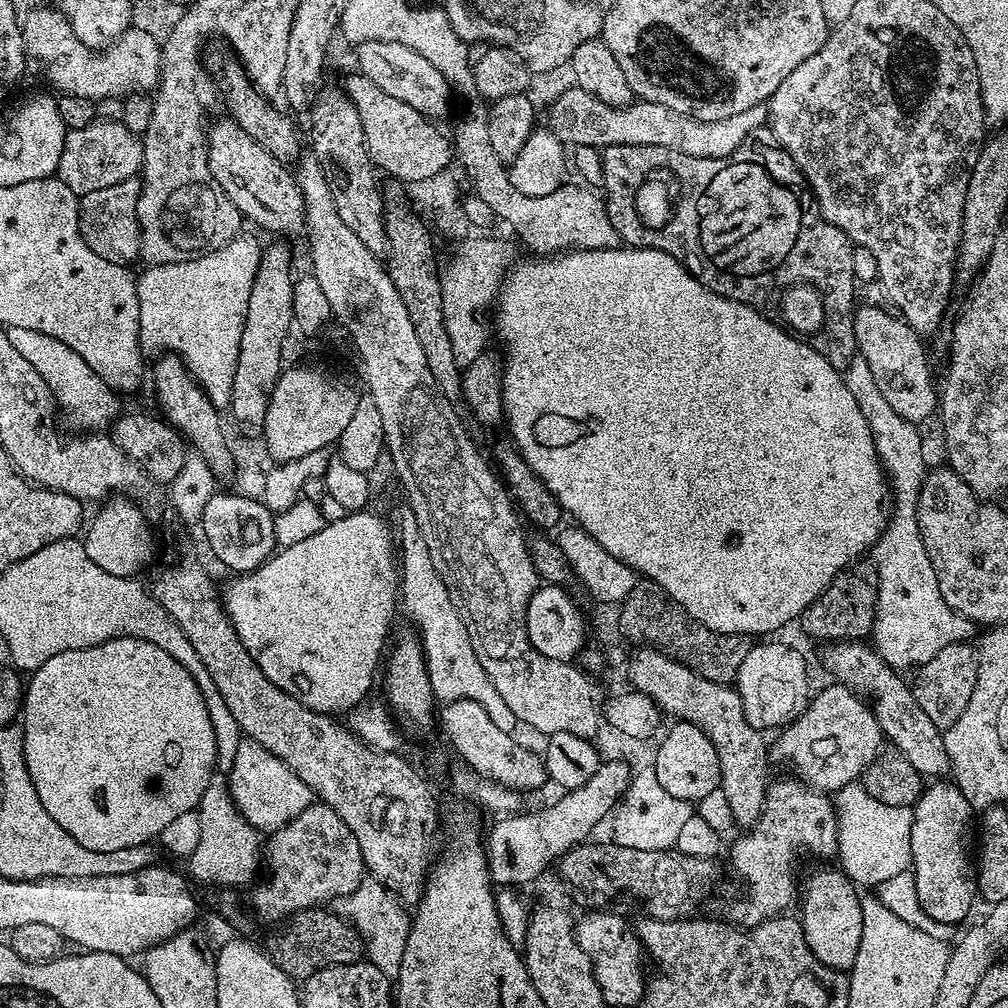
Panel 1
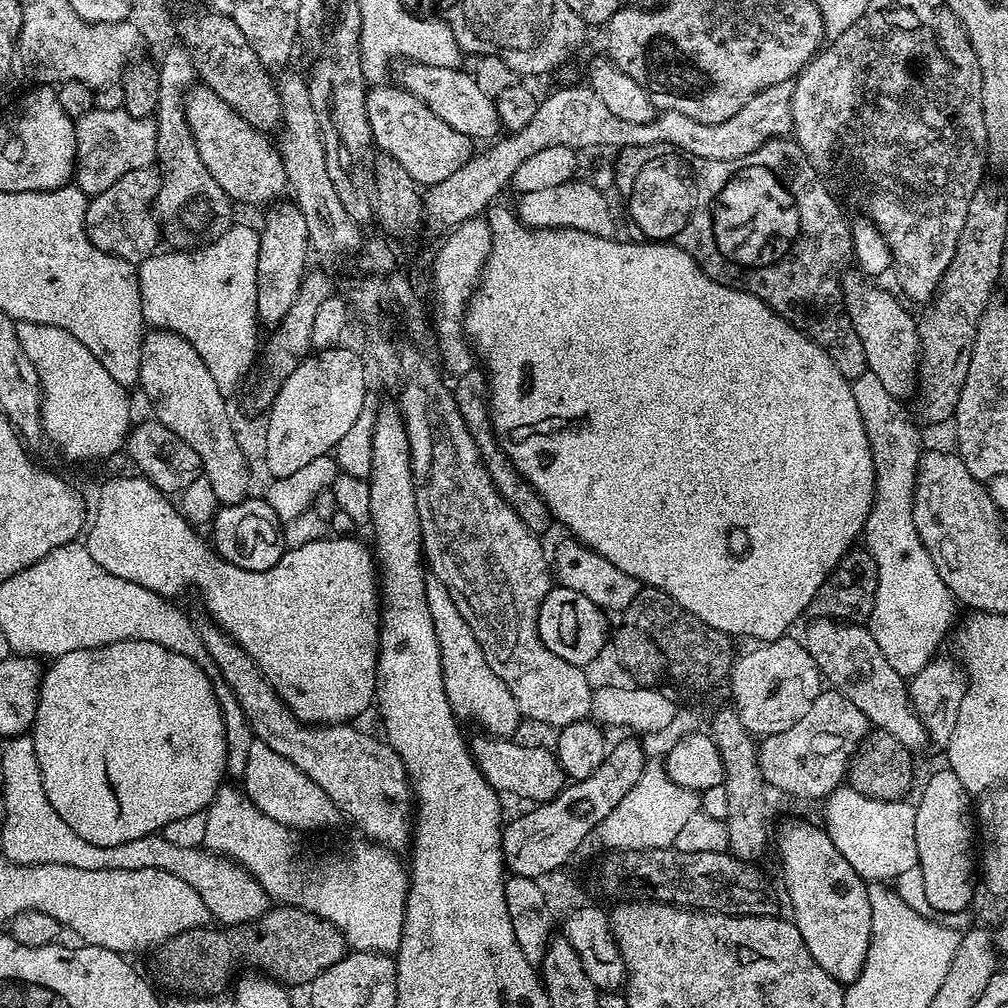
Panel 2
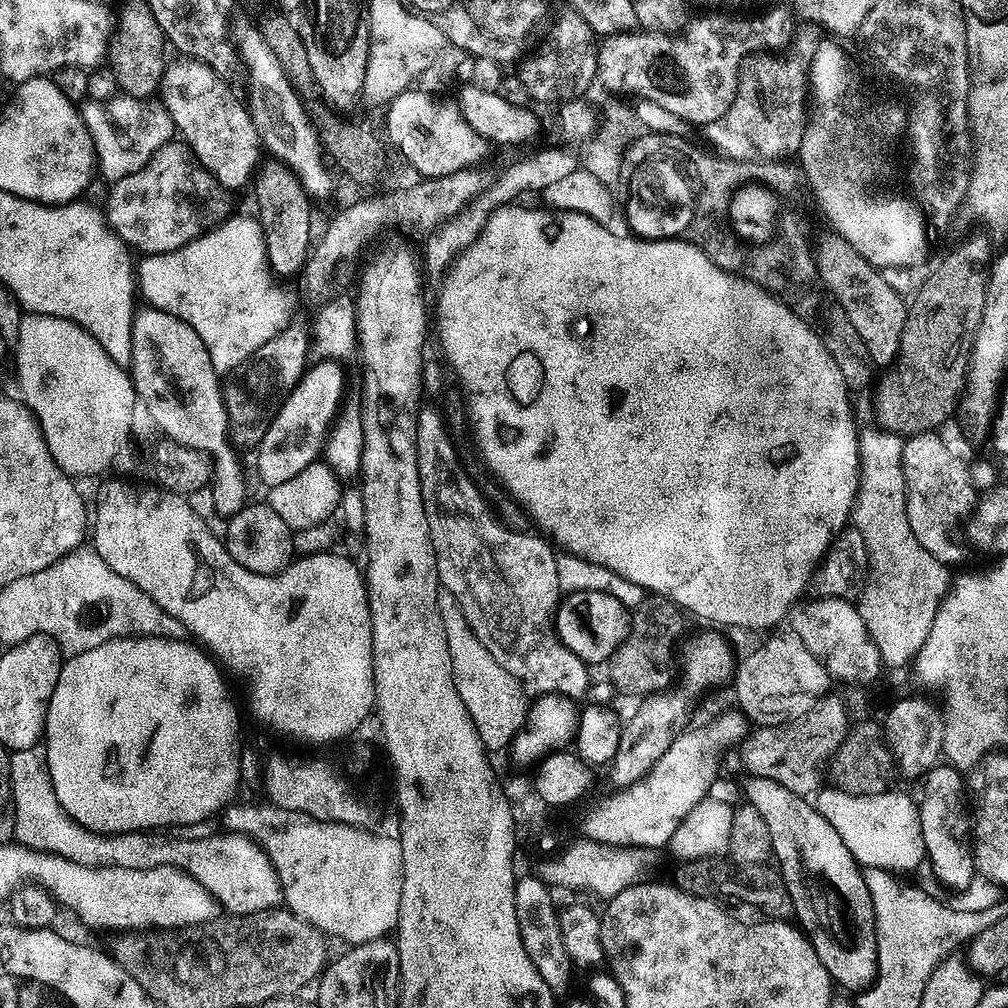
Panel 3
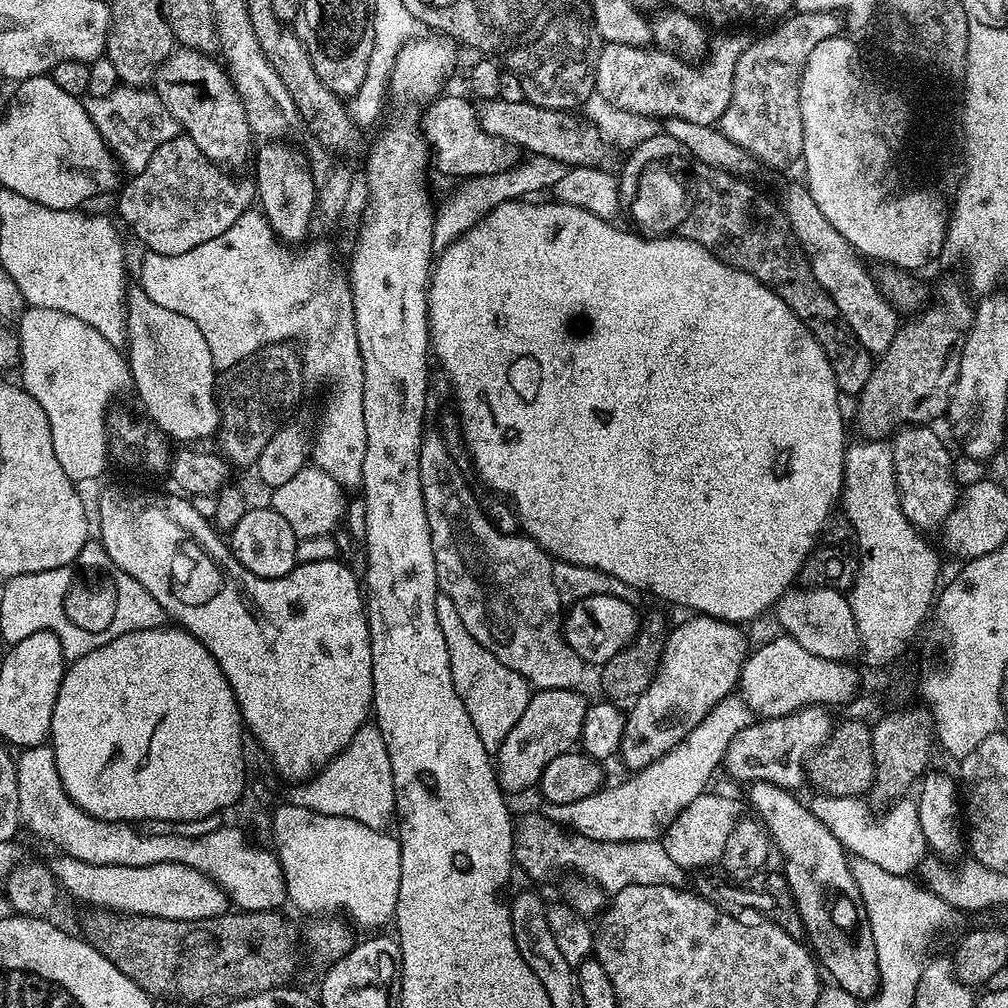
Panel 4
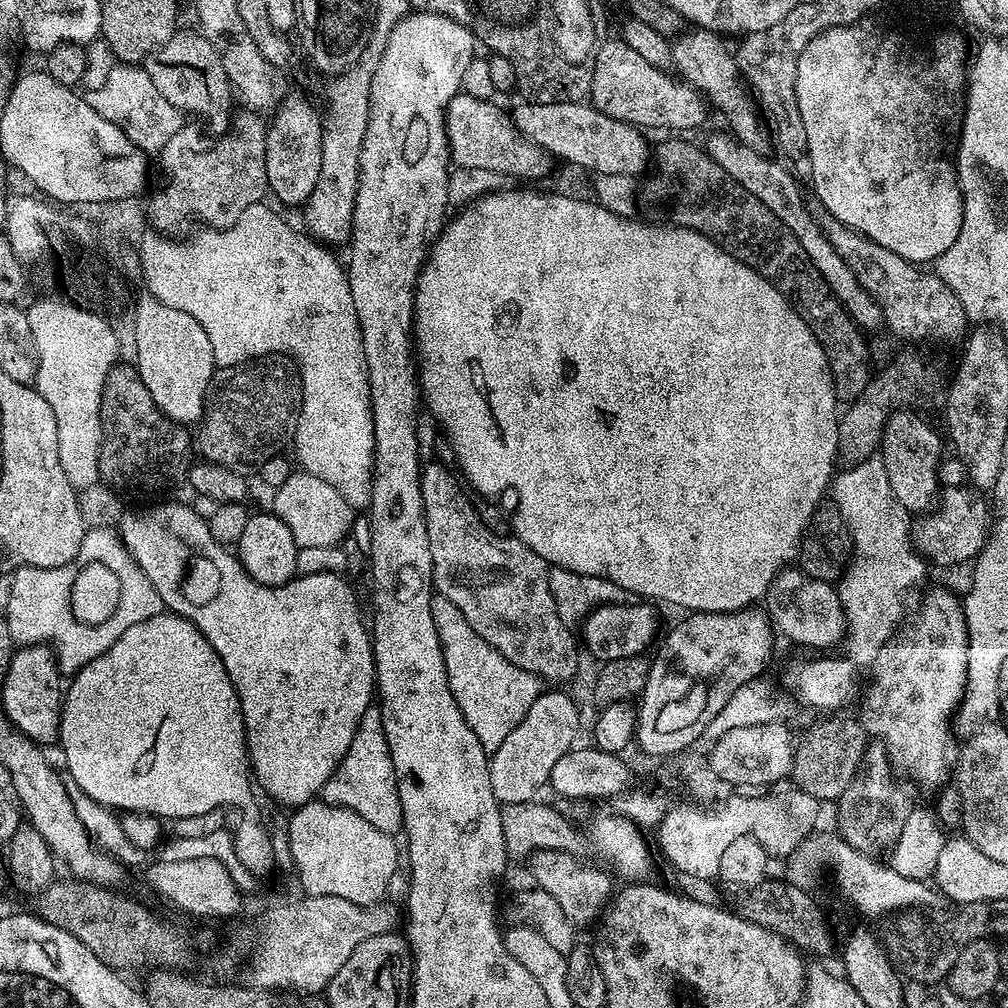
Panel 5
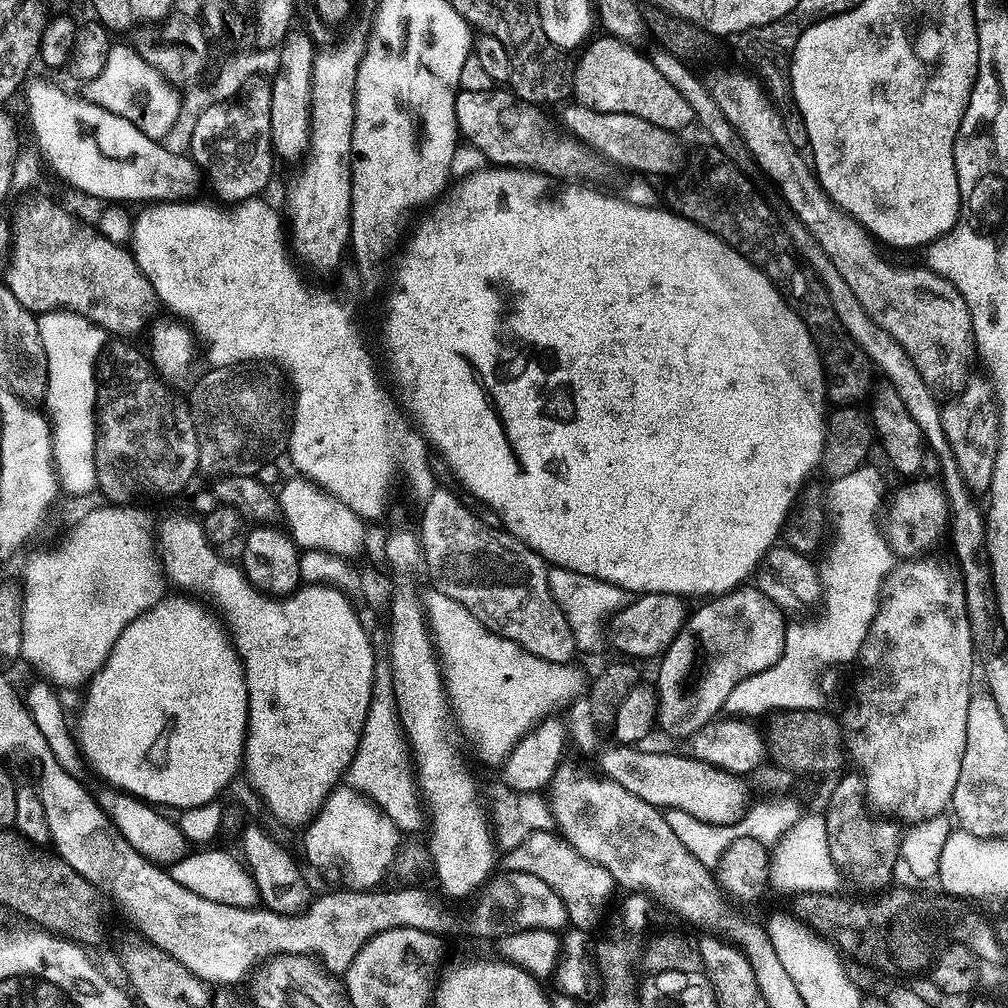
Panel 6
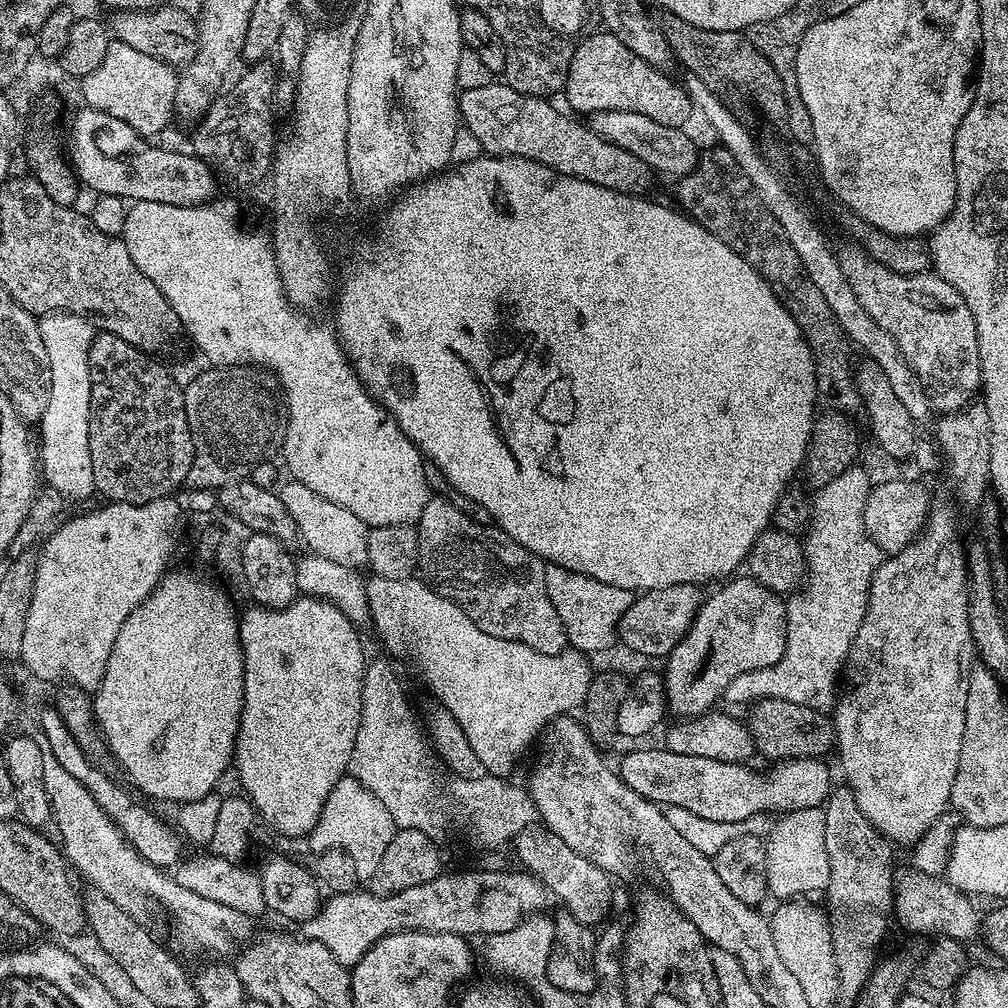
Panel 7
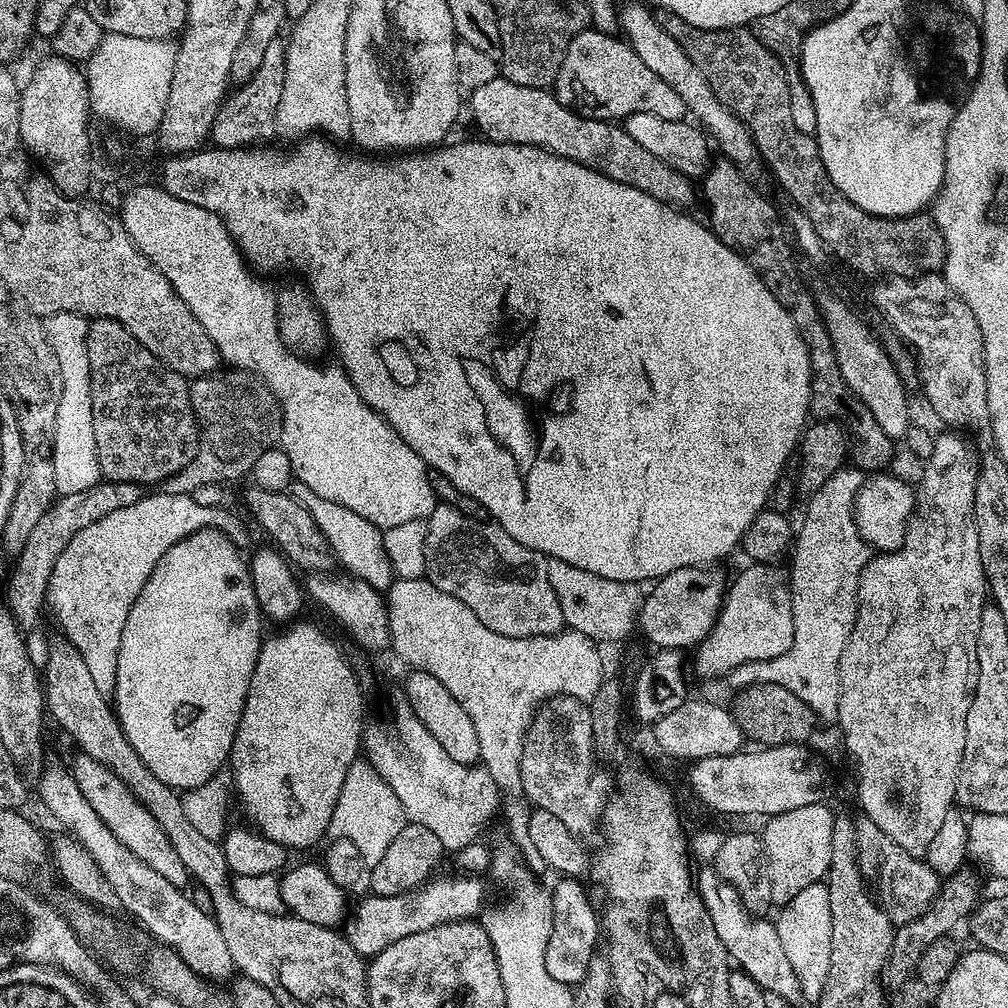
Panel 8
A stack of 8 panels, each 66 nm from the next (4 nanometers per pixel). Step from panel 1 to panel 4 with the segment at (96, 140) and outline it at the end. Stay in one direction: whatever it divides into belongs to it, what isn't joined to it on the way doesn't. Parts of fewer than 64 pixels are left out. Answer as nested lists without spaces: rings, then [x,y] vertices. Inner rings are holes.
[[[117,86],[105,96],[88,96],[83,101],[83,106],[90,114],[96,129],[102,134],[104,143],[118,157],[119,167],[129,168],[128,172],[132,174],[143,170],[156,147],[169,142],[178,134],[174,114],[170,114],[170,110],[166,110],[155,91],[147,87]]]

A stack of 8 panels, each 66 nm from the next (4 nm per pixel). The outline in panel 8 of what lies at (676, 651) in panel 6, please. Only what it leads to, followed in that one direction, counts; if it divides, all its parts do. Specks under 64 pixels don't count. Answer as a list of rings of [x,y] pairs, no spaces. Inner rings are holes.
[[[769,564],[747,565],[736,576],[736,581],[731,581],[724,598],[724,607],[721,608],[716,625],[712,627],[712,633],[703,642],[697,644],[694,649],[696,655],[696,672],[700,676],[724,676],[743,664],[756,666],[761,662],[771,662],[786,655],[792,649],[794,642],[794,610],[792,609],[792,589],[786,579],[783,567]]]

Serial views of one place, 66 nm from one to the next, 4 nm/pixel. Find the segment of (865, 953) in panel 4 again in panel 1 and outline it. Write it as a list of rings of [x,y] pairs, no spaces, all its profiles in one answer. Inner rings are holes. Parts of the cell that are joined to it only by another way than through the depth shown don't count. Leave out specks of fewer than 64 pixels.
[[[824,868],[814,871],[805,884],[803,881],[802,888],[800,921],[811,953],[823,965],[843,972],[849,971],[855,962],[862,938],[863,910],[857,885],[841,869]]]

